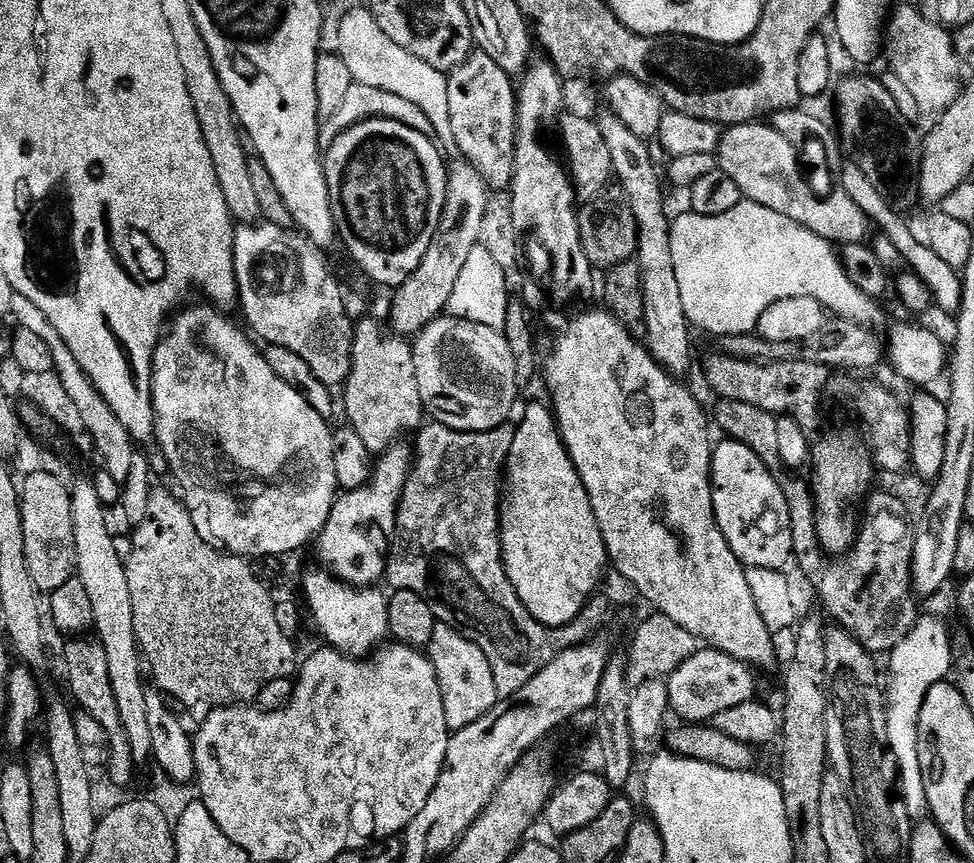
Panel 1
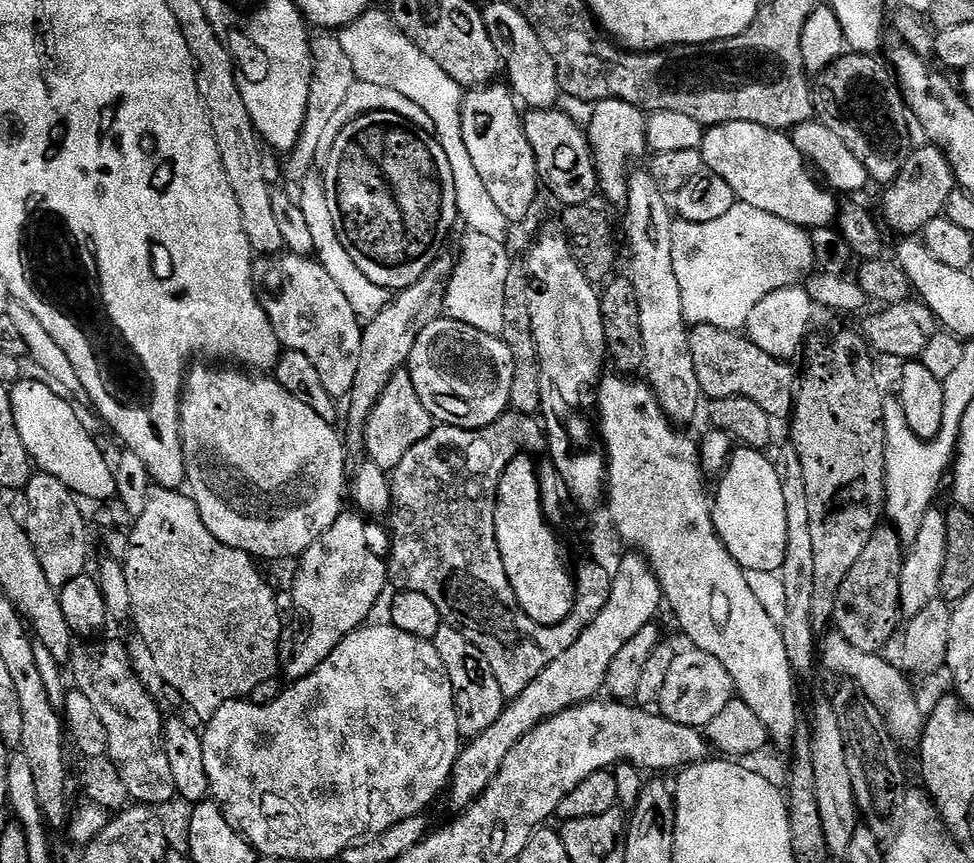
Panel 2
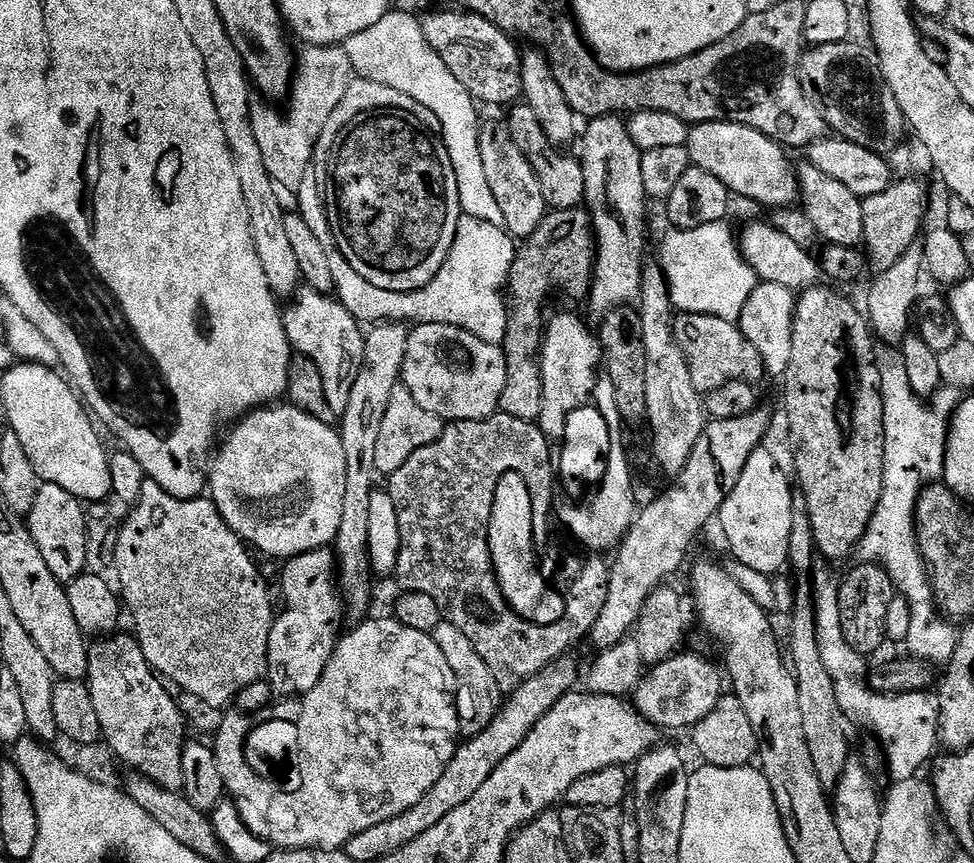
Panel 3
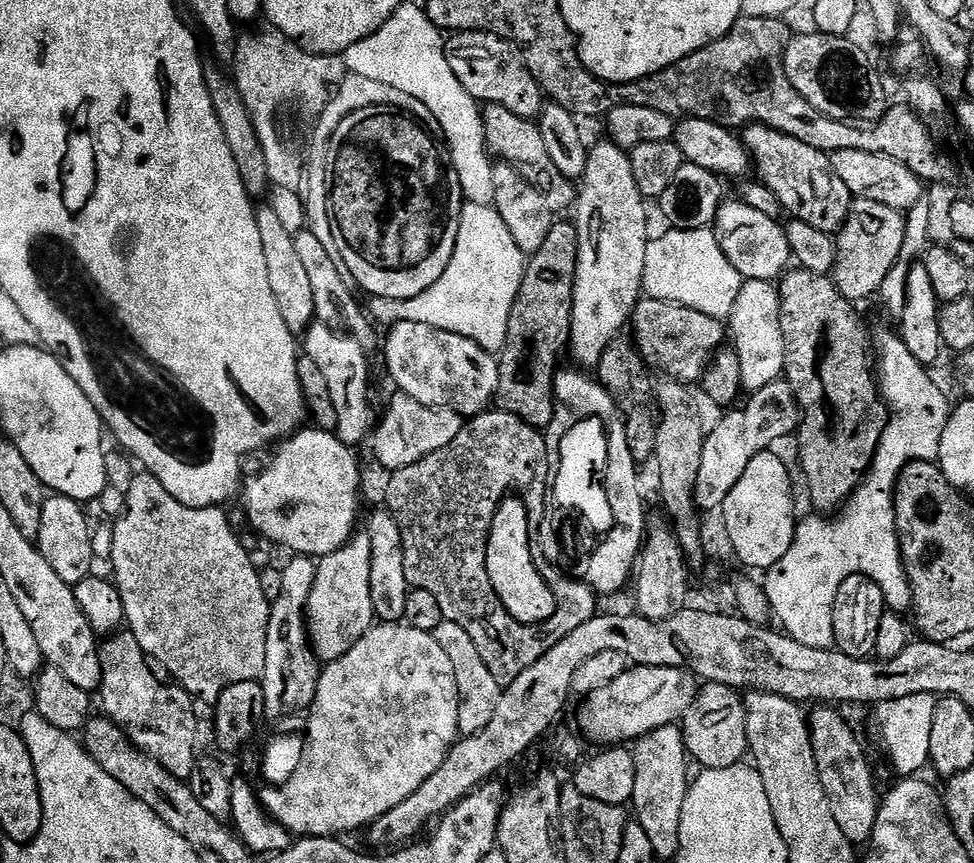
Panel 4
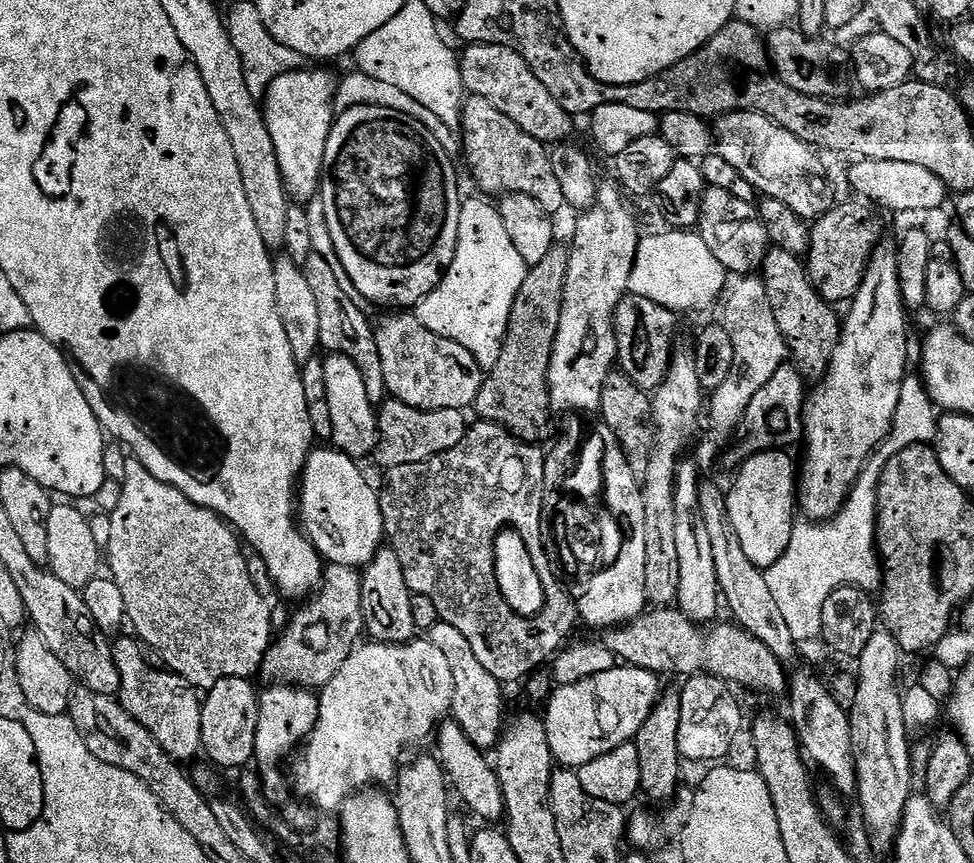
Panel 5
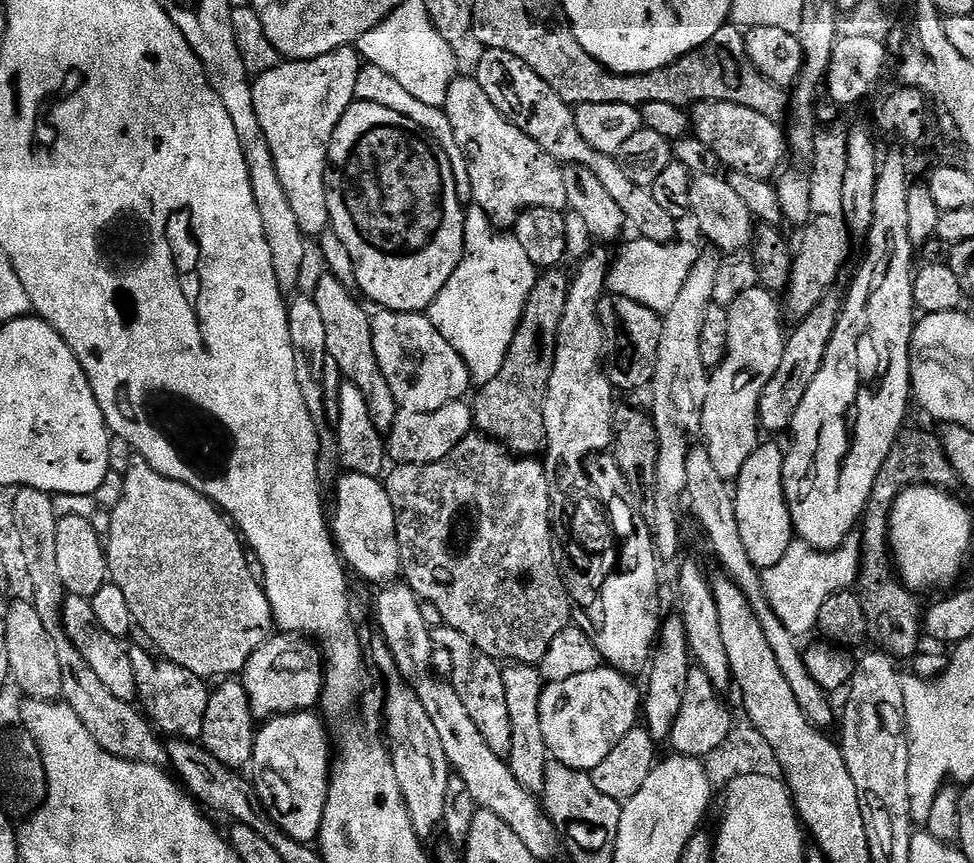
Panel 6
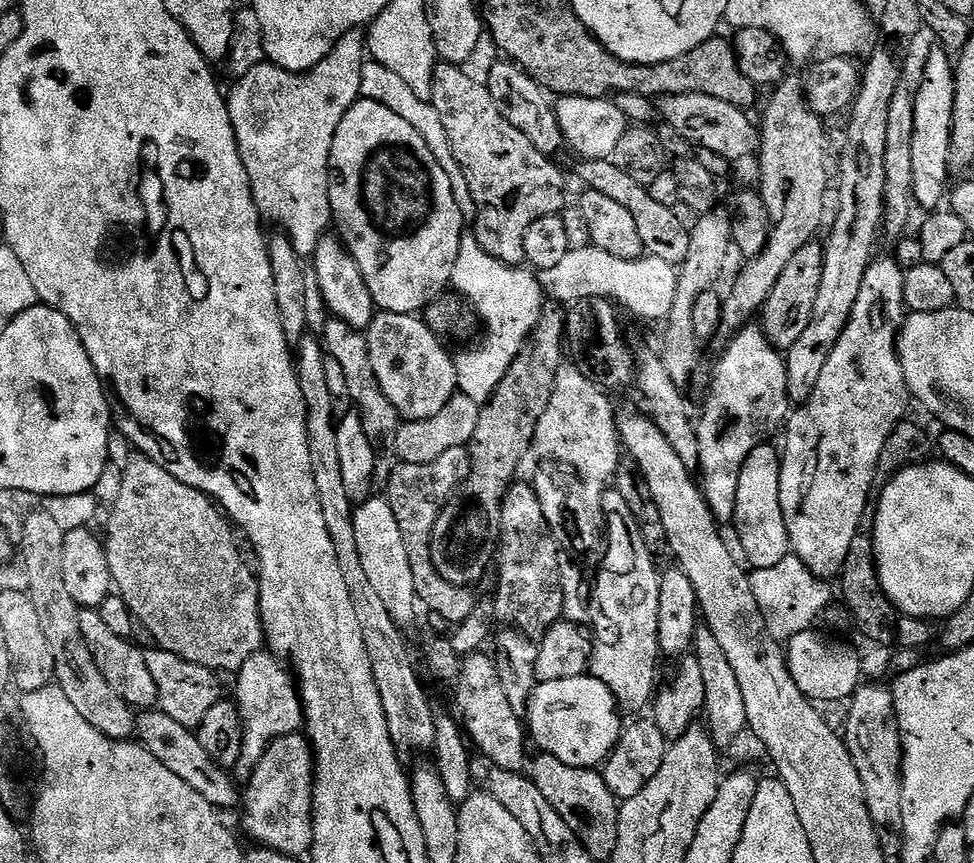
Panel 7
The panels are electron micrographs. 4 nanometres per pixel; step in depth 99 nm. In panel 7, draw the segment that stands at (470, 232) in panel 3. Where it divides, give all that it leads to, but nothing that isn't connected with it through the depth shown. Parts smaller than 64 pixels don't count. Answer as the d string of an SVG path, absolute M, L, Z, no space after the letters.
M472 234L464 235L460 243L451 287L474 309L482 325L482 336L484 332L481 344L473 343L468 346L473 348L457 351L454 356L459 395L481 405L498 390L498 382L506 378L506 370L510 370L514 358L518 358L542 314L546 297L539 279L527 267L503 264L498 258L490 258Z

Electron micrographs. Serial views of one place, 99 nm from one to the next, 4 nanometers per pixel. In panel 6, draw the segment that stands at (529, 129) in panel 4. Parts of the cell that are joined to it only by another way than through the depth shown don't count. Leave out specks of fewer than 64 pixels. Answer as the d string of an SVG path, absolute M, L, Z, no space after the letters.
M457 75L450 82L450 90L446 90L443 109L446 118L450 118L454 142L458 142L458 150L462 150L470 174L472 204L488 215L495 228L511 229L517 218L531 208L555 212L568 208L566 185L562 179L564 168L550 158L534 138L522 134L518 126L502 115L475 78Z

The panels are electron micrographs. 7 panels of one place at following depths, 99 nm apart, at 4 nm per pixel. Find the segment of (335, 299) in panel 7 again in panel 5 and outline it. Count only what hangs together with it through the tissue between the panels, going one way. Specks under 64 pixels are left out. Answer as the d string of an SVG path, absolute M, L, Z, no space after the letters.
M392 314L375 325L378 354L382 358L382 374L386 378L387 395L393 400L406 402L406 406L434 410L468 410L482 390L485 369L470 354L470 350L426 330L412 314Z

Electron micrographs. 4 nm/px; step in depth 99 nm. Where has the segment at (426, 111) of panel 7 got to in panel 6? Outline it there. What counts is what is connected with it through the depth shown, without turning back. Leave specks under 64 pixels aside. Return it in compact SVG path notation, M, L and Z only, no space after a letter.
M365 63L358 74L358 82L354 85L356 100L362 102L374 102L374 106L386 106L386 110L395 110L402 114L402 118L410 118L414 126L418 126L427 136L434 141L446 154L450 162L450 170L454 174L454 190L458 194L460 203L468 206L472 204L472 191L470 190L470 174L466 170L466 162L462 158L462 150L458 150L458 142L454 142L454 129L450 127L450 118L446 118L443 108L426 106L426 102L419 98L413 98L390 74L383 73L373 64Z

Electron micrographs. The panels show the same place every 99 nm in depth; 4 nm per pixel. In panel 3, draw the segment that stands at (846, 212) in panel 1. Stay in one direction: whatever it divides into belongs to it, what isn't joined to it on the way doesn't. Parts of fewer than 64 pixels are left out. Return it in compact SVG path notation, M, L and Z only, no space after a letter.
M728 121L706 122L705 124L694 124L688 129L687 150L691 163L695 167L706 170L706 174L714 174L718 182L728 187L729 193L745 196L756 204L765 204L768 210L775 208L787 208L797 203L800 194L800 181L797 169L792 168L788 161L789 153L785 151L777 140L771 140L766 134L754 130L750 126L741 124L729 124Z

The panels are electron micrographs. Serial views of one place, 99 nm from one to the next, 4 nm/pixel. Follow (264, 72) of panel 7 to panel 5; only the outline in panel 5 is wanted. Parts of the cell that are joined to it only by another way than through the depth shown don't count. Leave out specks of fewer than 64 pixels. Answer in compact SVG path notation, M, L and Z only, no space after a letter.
M305 66L296 72L282 74L270 84L262 99L266 130L270 130L270 138L274 138L274 154L278 154L278 166L282 170L284 185L289 197L301 206L317 199L320 191L320 172L324 168L326 158L326 142L330 138L334 119L338 80L324 68L327 67Z

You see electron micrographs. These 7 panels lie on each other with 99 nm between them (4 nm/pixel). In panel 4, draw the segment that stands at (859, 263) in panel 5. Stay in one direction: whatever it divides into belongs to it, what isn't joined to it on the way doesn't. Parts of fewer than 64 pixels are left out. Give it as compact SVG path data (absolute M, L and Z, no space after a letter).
M853 199L852 213L835 237L837 260L834 279L838 291L853 302L875 297L898 262L904 237L905 213L901 209L882 206L882 202Z

